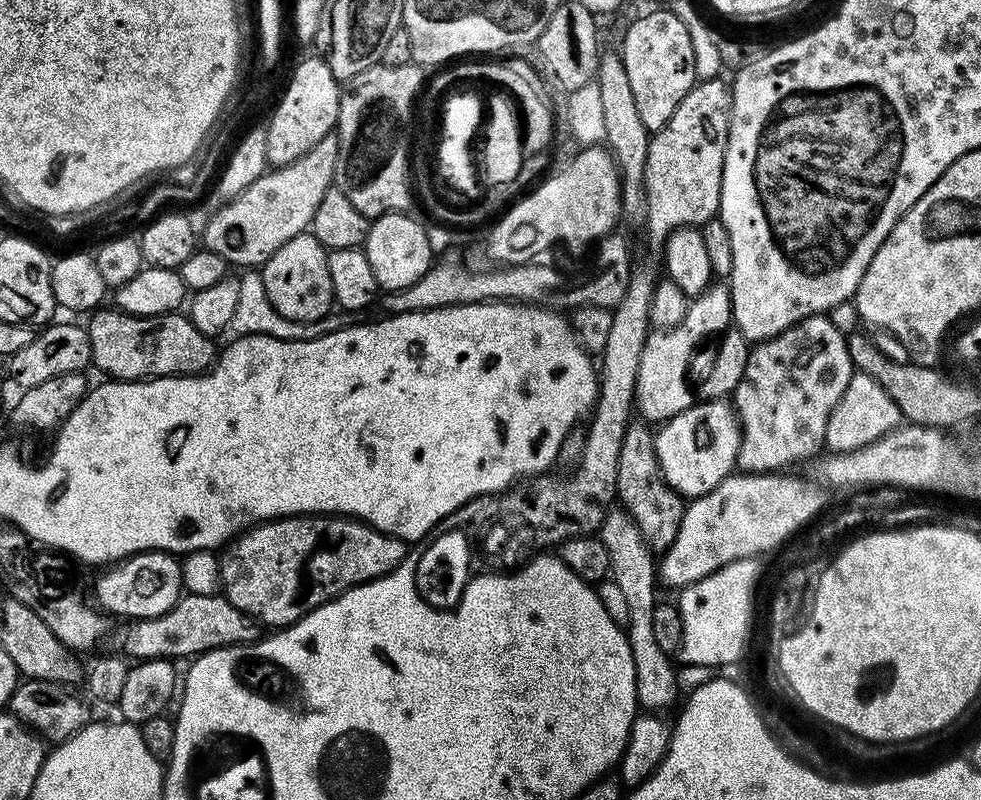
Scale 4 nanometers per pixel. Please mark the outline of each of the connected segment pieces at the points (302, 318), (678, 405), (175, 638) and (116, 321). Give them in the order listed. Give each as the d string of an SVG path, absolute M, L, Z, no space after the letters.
M303 234L291 238L262 265L266 298L270 298L274 310L278 310L282 318L290 318L294 322L314 322L333 311L328 255L318 238Z
M696 298L689 303L686 318L673 328L649 331L642 349L641 365L638 366L636 398L634 408L656 426L664 421L682 414L682 410L691 408L694 403L694 388L688 385L688 363L696 352L696 347L707 336L715 337L716 304L709 298Z
M185 593L170 611L154 619L129 621L111 631L108 642L121 655L134 660L179 660L182 656L192 658L210 649L226 645L253 643L259 639L257 621L238 610L222 594L194 595Z
M101 306L87 317L86 327L88 337L90 338L90 350L92 351L92 364L100 372L105 372L105 377L112 380L151 380L158 376L198 376L201 372L207 372L212 367L217 355L218 348L215 348L213 337L202 334L202 330L198 330L198 326L194 326L194 322L188 319L187 315L181 314L179 311L162 313L160 316L135 316L134 313L121 312L116 306Z

